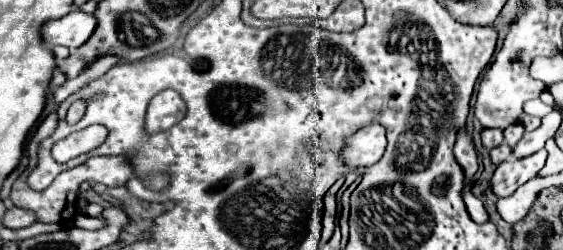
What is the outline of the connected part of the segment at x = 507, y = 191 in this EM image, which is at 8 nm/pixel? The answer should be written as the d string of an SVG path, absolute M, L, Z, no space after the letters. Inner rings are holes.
M544 148L526 156L526 158L502 162L492 176L492 192L498 198L506 198L506 196L514 194L514 190L518 186L526 184L530 178L534 178L542 170L544 162L546 162L546 150Z

